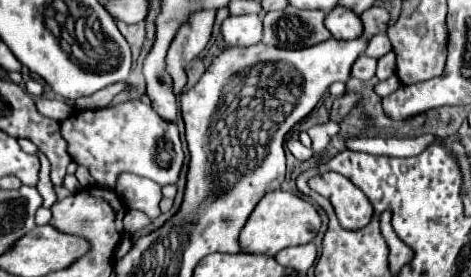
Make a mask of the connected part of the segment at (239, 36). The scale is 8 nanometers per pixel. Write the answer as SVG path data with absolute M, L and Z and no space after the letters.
M228 16L222 24L222 36L228 46L252 46L262 40L262 16Z

